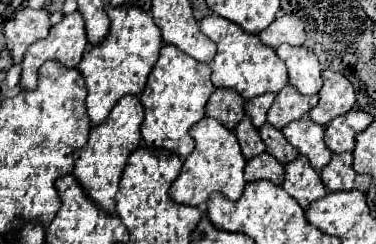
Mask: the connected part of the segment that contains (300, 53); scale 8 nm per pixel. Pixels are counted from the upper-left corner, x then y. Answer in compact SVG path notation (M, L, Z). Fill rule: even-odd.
M281 44L277 56L287 64L289 84L295 86L303 96L313 96L321 90L321 64L317 56L305 46Z

